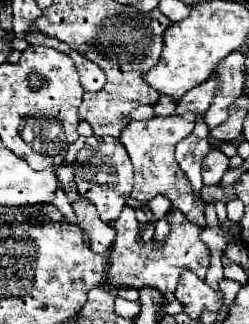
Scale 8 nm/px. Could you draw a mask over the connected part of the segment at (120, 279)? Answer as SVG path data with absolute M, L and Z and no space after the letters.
M125 205L119 219L113 221L113 229L117 231L115 247L111 253L111 267L107 271L107 281L115 287L157 287L161 293L173 293L177 281L185 267L193 269L199 277L205 277L211 261L209 247L199 239L201 227L190 222L181 211L172 208L169 211L170 233L163 243L139 241L139 221L135 217L133 207Z

